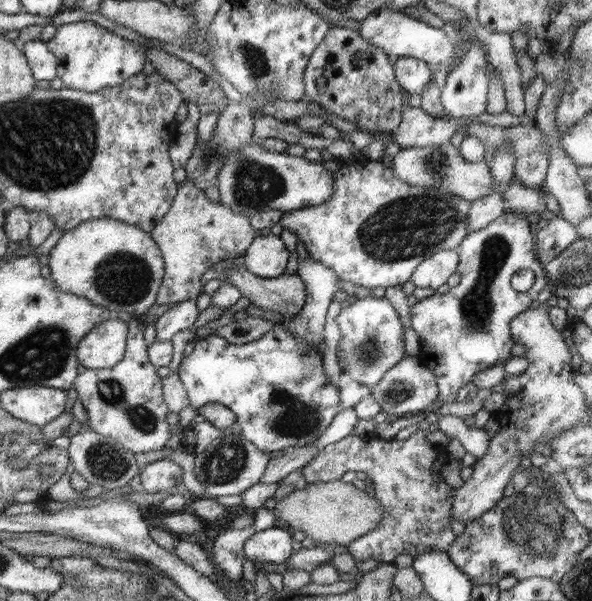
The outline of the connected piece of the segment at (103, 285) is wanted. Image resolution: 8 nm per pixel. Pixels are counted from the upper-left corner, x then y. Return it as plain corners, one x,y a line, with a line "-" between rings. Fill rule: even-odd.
99,218
83,222
75,229
65,231
49,252
48,268
51,270
51,279
62,291
82,295
91,299
93,303
107,307
108,310
129,312
138,318
154,306
158,300
159,286
166,274
166,263
158,243
148,231
140,227
120,222
119,219

